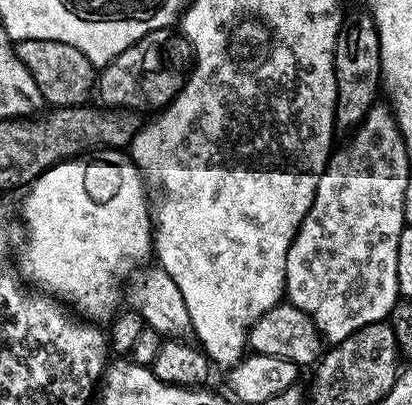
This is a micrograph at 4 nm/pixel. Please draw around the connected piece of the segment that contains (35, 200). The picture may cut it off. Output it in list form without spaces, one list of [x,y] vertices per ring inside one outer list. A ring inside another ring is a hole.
[[[104,148],[97,154],[100,154],[97,158],[63,159],[49,170],[43,170],[31,183],[29,194],[20,206],[24,217],[24,247],[18,250],[18,273],[21,279],[32,281],[37,291],[63,300],[69,307],[72,305],[80,313],[77,315],[104,324],[121,309],[124,277],[131,272],[132,265],[143,267],[143,262],[153,257],[154,227],[146,179],[135,162],[116,148]]]

